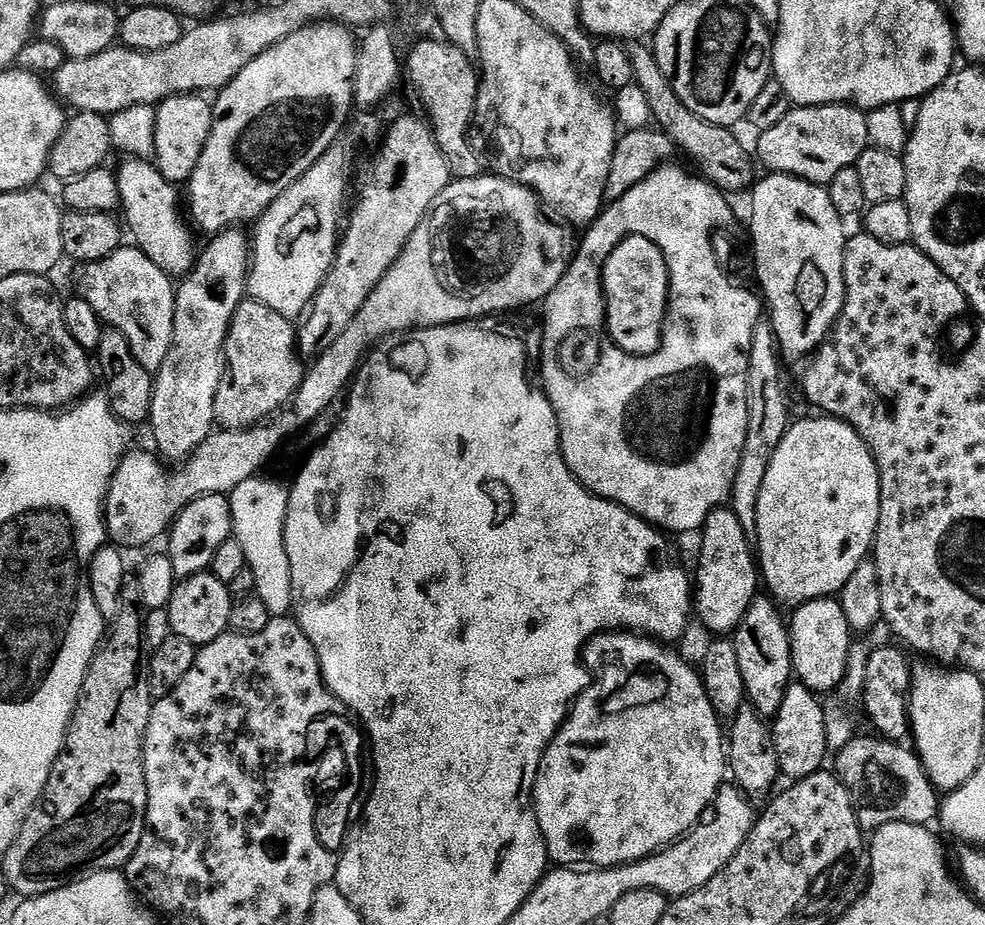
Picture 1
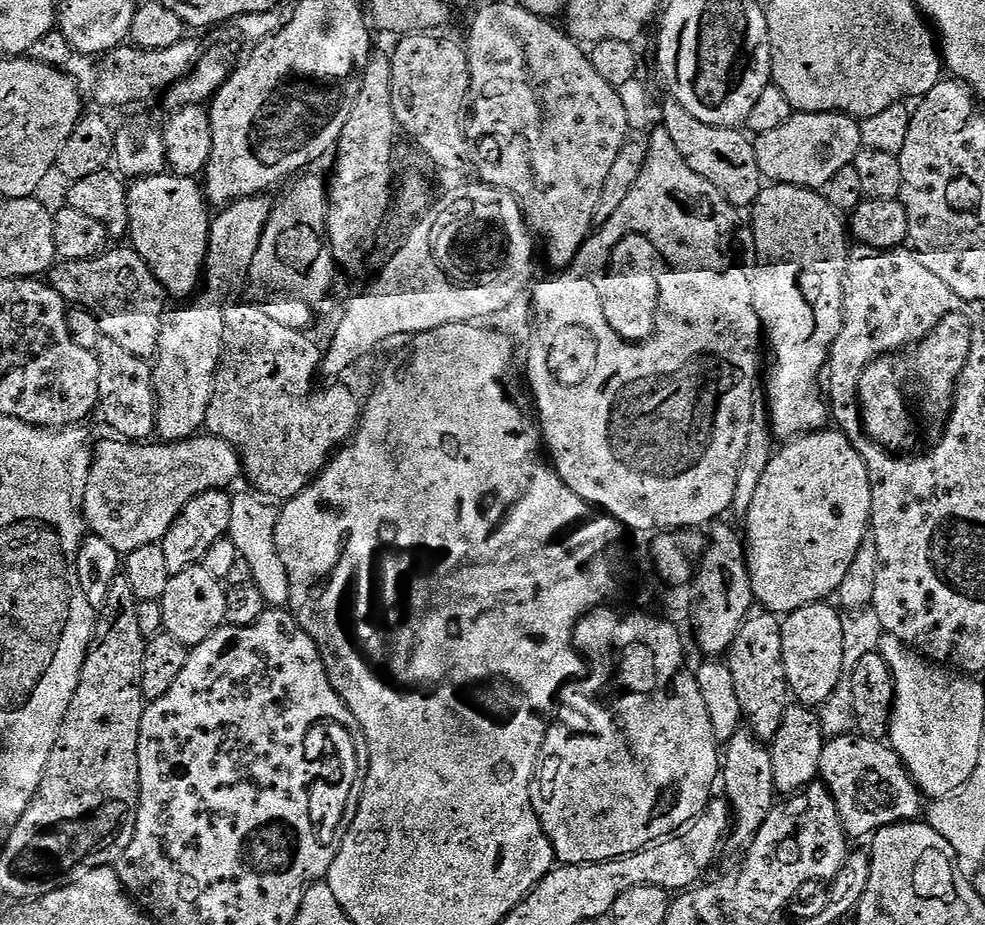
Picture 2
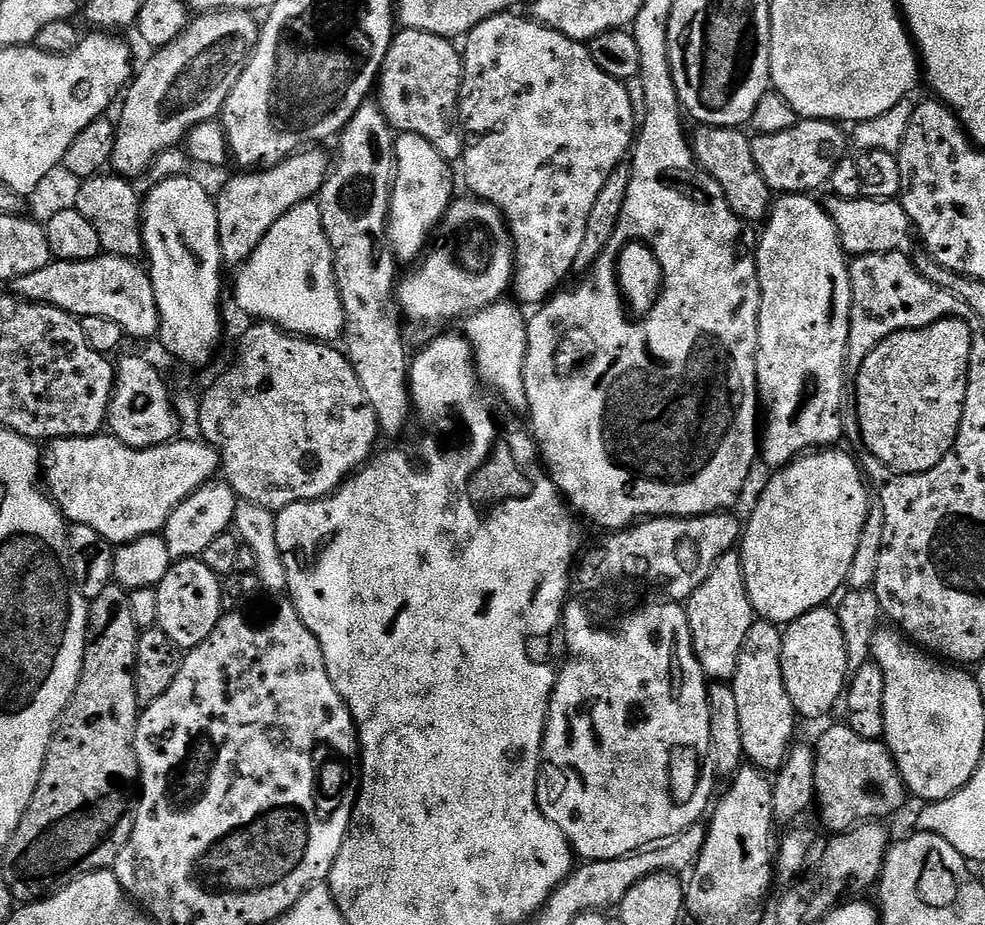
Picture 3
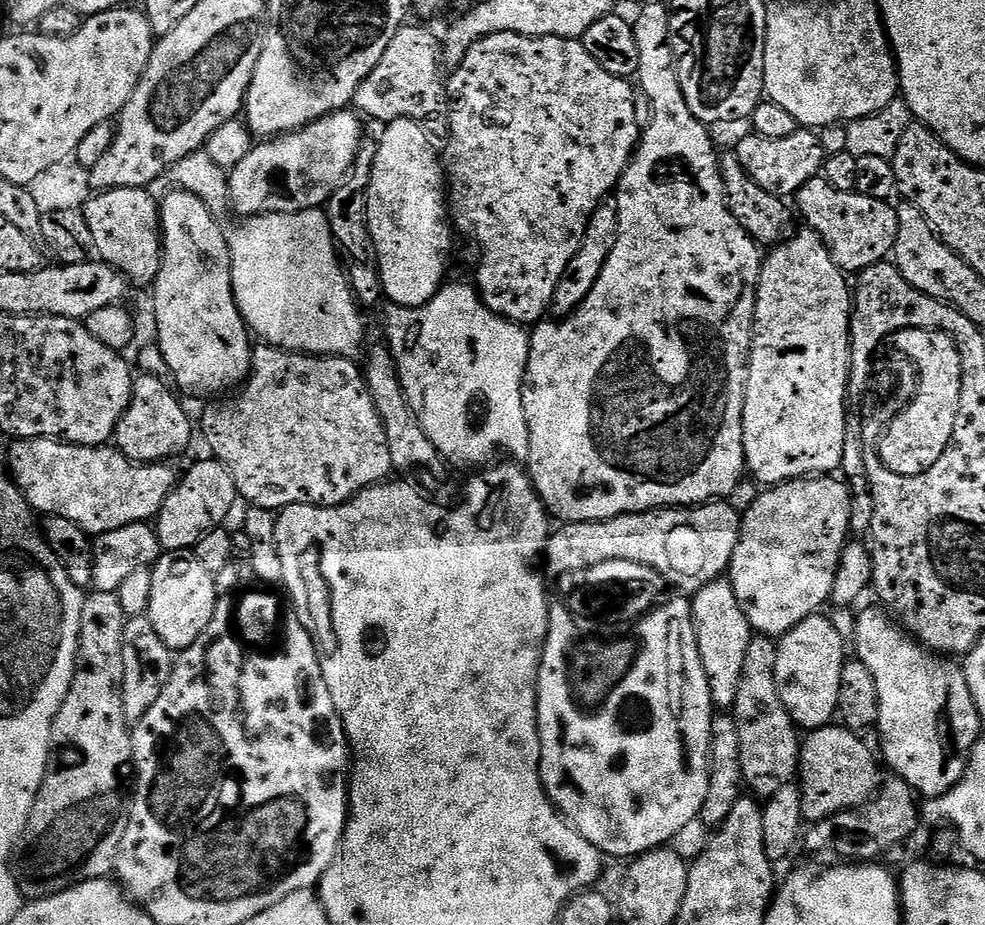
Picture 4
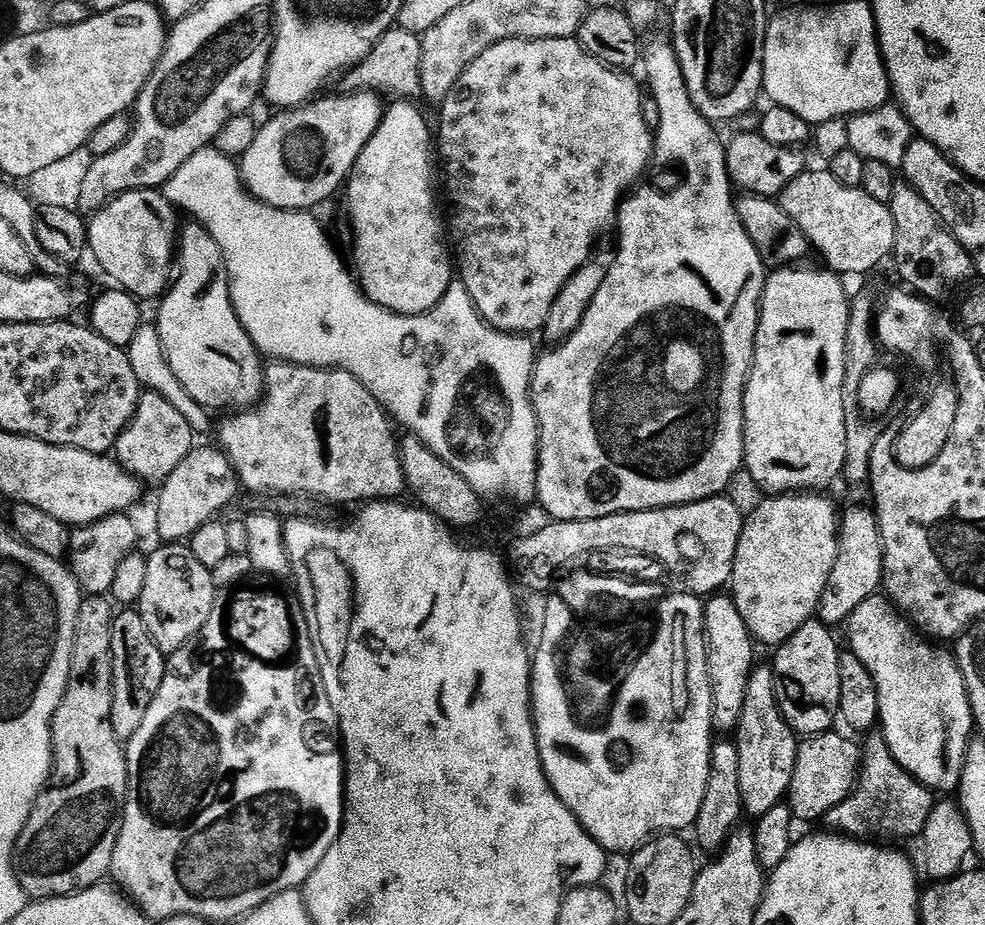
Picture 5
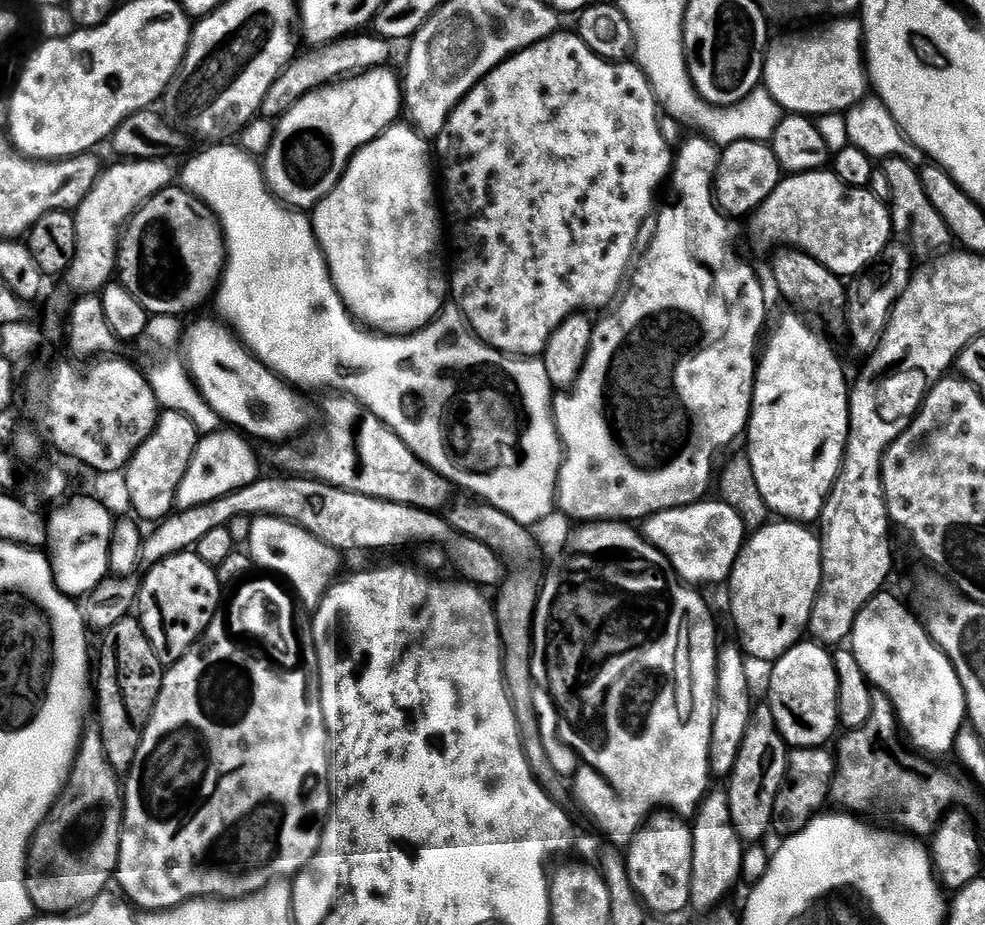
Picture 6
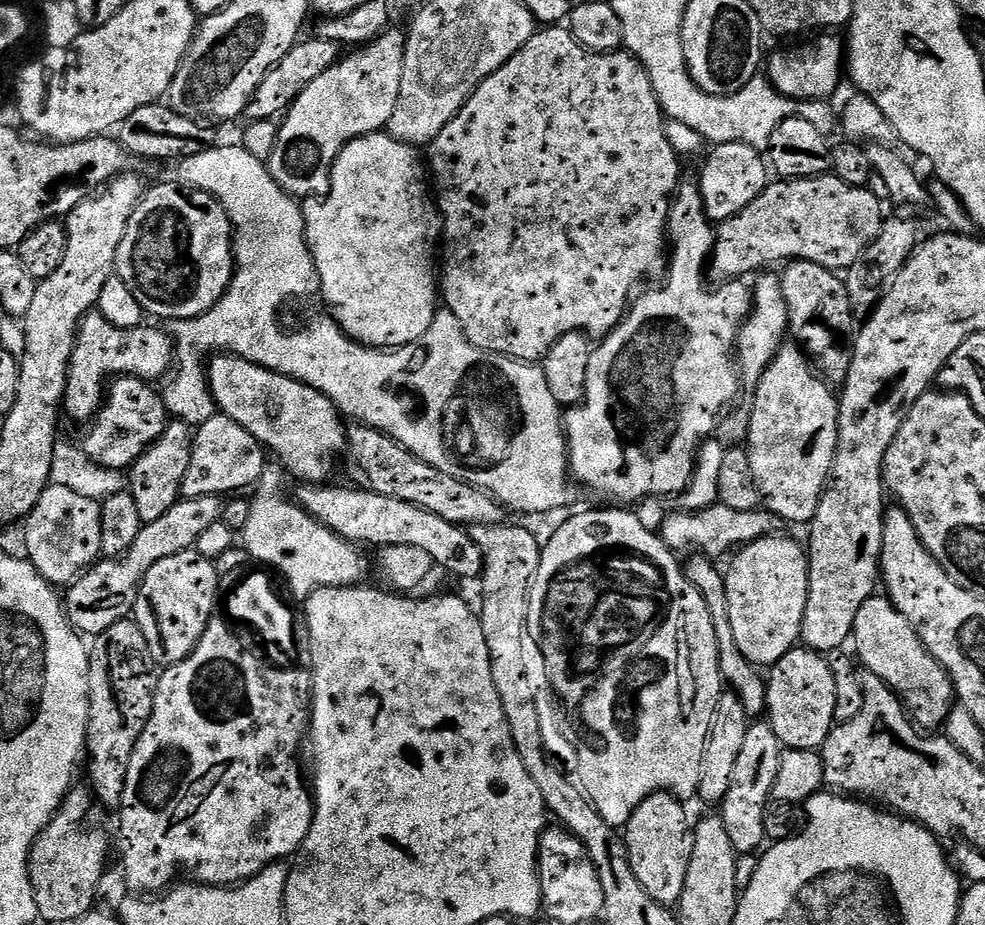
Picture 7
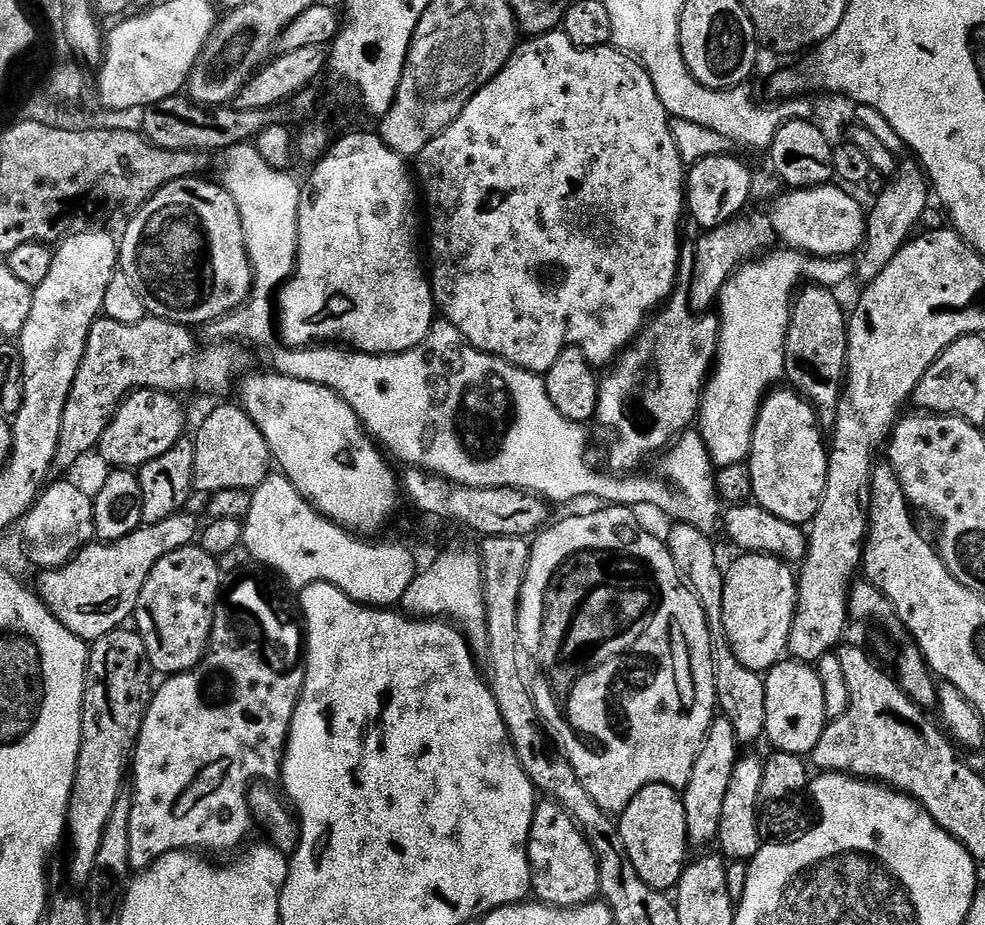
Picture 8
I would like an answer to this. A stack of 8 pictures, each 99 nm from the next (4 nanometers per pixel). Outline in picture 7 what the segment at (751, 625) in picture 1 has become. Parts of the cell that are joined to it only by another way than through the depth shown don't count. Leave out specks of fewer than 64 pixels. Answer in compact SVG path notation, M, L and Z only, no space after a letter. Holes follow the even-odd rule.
M767 722L749 723L742 750L738 754L738 762L734 762L730 790L726 790L726 798L722 805L726 834L730 834L730 842L734 842L734 850L737 854L756 854L765 847L764 818L770 812L768 804L770 805L772 800L774 778L778 778L781 751L780 739L774 734L771 724Z

